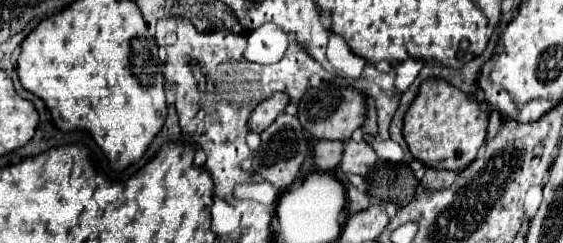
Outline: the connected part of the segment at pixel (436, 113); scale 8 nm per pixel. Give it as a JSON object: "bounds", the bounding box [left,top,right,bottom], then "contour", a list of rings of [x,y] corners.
{"bounds":[404,81,488,169],"contour":[[[424,81],[412,107],[404,117],[404,139],[416,159],[434,169],[460,169],[468,167],[478,149],[486,141],[488,111],[480,109],[480,103],[466,93],[460,93],[446,81]]]}

